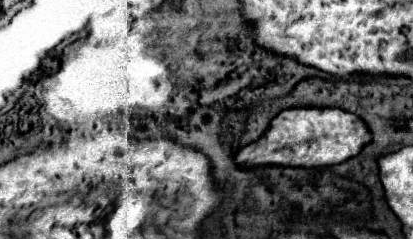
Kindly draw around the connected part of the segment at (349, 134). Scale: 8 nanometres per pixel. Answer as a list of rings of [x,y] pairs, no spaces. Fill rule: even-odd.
[[[292,108],[282,110],[272,118],[268,130],[252,144],[244,146],[234,162],[242,168],[252,168],[258,164],[276,164],[276,166],[336,166],[348,158],[358,156],[358,152],[372,142],[372,132],[360,116],[338,110],[338,108]]]

